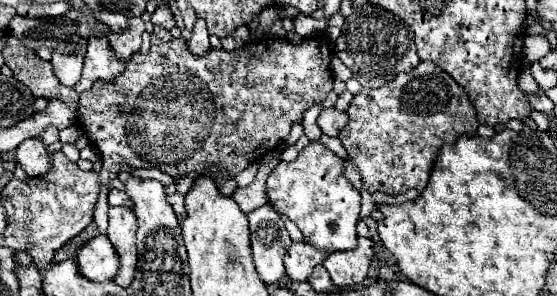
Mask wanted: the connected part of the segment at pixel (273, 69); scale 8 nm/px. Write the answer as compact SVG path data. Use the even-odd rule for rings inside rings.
M152 34L152 48L148 54L136 52L116 80L100 80L88 92L80 94L78 124L88 142L94 144L102 156L100 198L94 210L94 224L98 230L106 232L108 228L108 182L118 176L122 162L128 162L132 168L158 168L172 178L182 178L188 172L204 174L206 168L212 168L222 194L230 196L236 190L234 174L248 164L262 160L288 136L290 126L302 120L304 110L324 102L334 82L330 60L330 44L316 36L302 40L302 44L292 44L284 38L264 38L262 42L246 44L236 52L210 48L204 56L196 56L188 50L184 38L162 42ZM224 170L228 170L228 182L222 178L220 184L220 172Z

